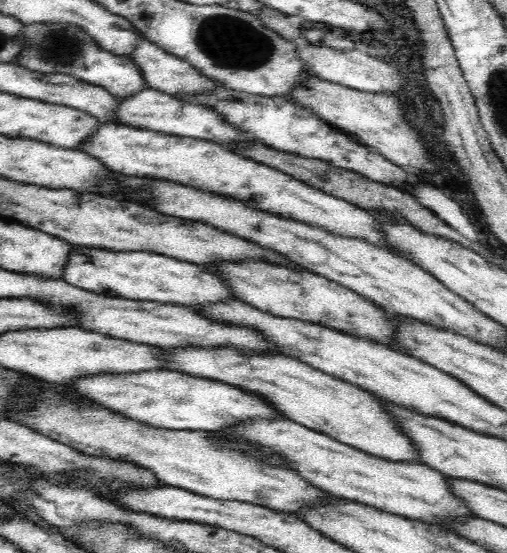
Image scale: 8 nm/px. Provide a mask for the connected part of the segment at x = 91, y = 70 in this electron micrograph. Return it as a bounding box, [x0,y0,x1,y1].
[16,24,148,99]

